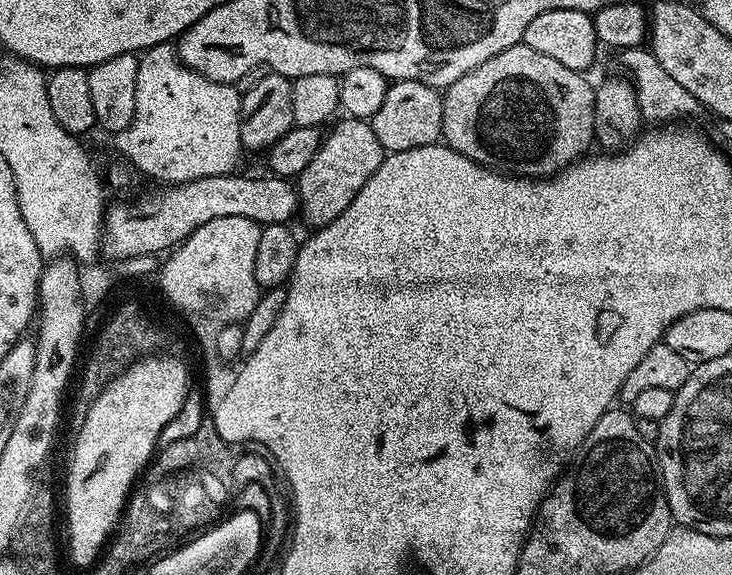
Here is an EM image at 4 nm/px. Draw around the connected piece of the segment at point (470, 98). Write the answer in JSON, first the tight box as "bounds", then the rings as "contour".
{"bounds":[442,42,596,178],"contour":[[[522,42],[510,46],[506,50],[502,50],[502,54],[494,54],[486,62],[482,62],[482,66],[478,66],[474,70],[470,70],[470,74],[462,74],[462,78],[458,78],[458,82],[451,84],[443,93],[444,109],[442,110],[442,140],[447,144],[449,148],[452,148],[458,154],[462,154],[466,158],[470,158],[476,164],[483,164],[495,171],[503,172],[509,176],[515,176],[517,178],[551,178],[556,175],[557,172],[561,172],[563,168],[567,168],[569,164],[575,164],[577,160],[581,159],[585,155],[584,152],[588,147],[593,147],[594,137],[596,135],[596,127],[594,126],[594,98],[596,97],[596,89],[593,81],[588,81],[589,77],[582,72],[575,72],[570,70],[570,66],[562,66],[562,62],[554,62],[554,58],[546,58],[546,54],[538,54],[538,50],[530,50],[530,46],[526,46]]]}

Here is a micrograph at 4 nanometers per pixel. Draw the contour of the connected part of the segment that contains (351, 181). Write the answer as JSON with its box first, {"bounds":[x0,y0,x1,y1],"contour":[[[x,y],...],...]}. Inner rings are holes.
{"bounds":[298,118,386,230],"contour":[[[340,118],[328,130],[321,139],[318,154],[310,158],[310,166],[306,166],[298,177],[299,215],[304,215],[305,222],[313,224],[311,227],[316,230],[334,222],[334,218],[338,218],[338,214],[342,214],[342,210],[354,202],[354,194],[366,186],[386,155],[369,121]]]}

